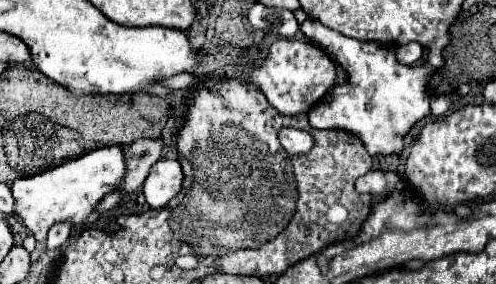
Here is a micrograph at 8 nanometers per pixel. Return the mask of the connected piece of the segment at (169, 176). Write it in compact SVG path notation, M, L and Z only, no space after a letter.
M160 159L144 181L146 203L154 209L164 207L170 199L174 199L182 189L184 173L178 159Z

